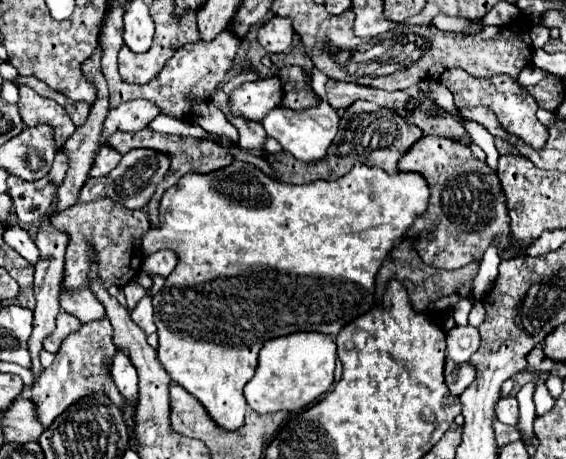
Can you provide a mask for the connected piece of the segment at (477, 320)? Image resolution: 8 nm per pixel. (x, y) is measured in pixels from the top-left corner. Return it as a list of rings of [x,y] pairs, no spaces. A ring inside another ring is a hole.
[[[482,301],[473,303],[472,310],[468,317],[468,322],[474,327],[479,327],[485,320],[486,311]]]

